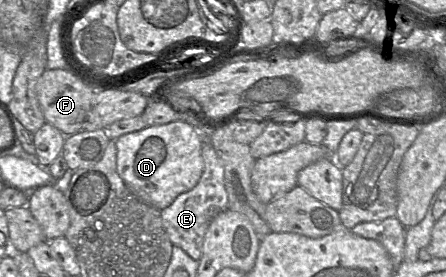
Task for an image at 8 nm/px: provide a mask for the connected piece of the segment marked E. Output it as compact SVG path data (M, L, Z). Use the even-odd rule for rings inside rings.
M209 141L202 145L203 172L198 183L189 191L181 193L171 205L161 210L164 228L173 245L179 246L192 259L198 261L202 256L202 245L206 230L213 218L228 208L228 194L224 185L224 167L221 159Z

